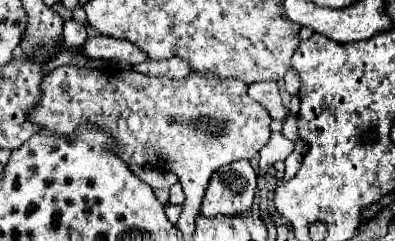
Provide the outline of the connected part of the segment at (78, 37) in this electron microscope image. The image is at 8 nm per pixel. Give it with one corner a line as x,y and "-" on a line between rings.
66,21
64,27
62,27
62,43
60,47
56,47
56,53
62,53
66,49
78,49
84,41
88,39
88,33
86,33
86,27
78,21

